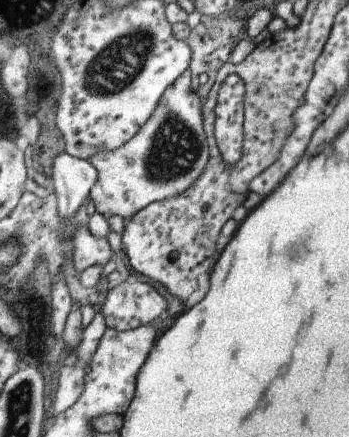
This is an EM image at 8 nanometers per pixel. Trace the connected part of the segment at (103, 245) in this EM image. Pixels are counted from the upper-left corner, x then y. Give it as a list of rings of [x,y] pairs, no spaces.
[[[79,224],[69,240],[74,246],[72,261],[76,272],[82,273],[96,265],[104,267],[112,259],[112,247],[107,238],[94,236],[88,225]]]

